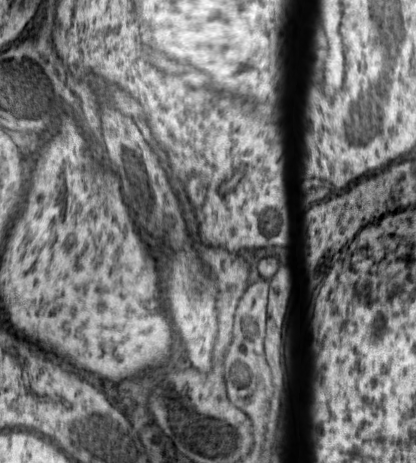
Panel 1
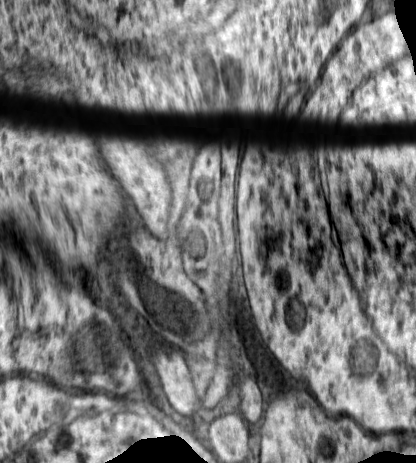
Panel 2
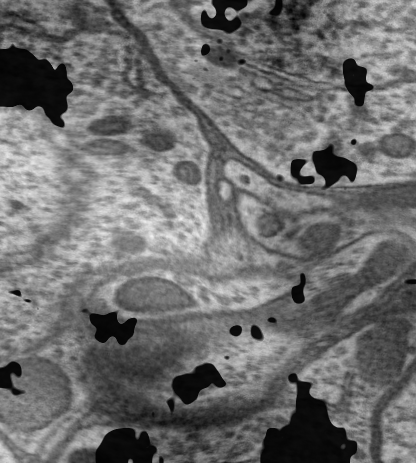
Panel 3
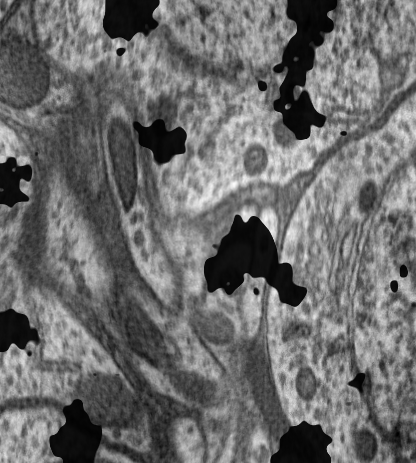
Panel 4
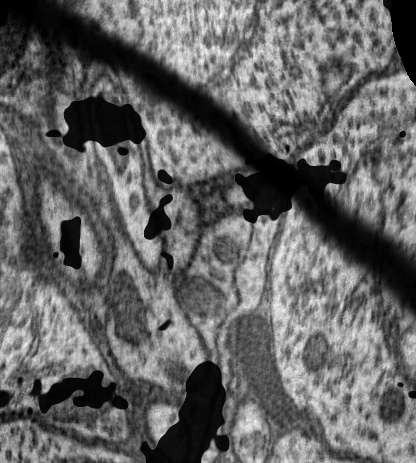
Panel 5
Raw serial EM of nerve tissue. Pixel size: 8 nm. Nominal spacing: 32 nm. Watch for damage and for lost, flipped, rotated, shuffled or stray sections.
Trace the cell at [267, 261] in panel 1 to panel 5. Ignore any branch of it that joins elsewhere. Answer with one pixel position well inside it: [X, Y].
[238, 195]

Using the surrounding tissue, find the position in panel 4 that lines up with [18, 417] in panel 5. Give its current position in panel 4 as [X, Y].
[44, 406]

